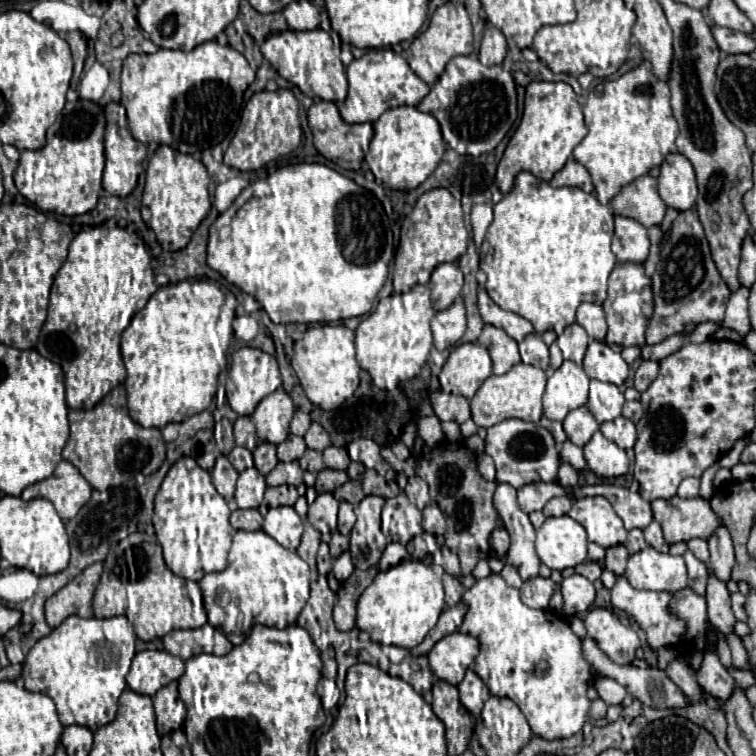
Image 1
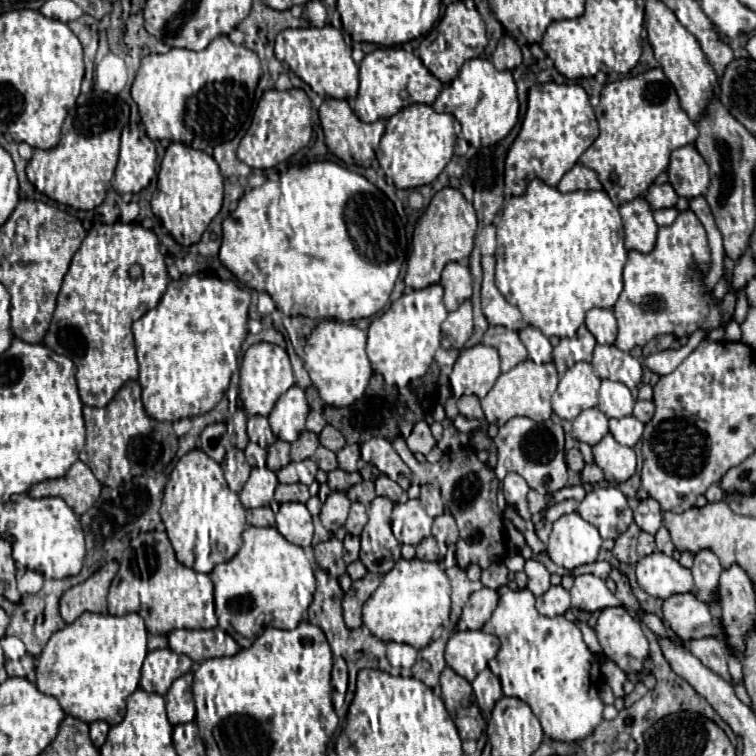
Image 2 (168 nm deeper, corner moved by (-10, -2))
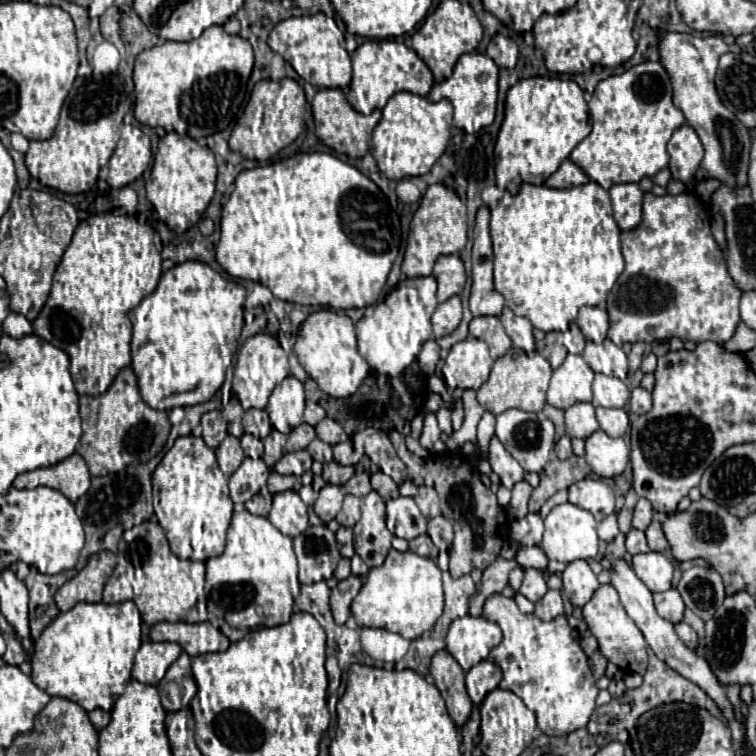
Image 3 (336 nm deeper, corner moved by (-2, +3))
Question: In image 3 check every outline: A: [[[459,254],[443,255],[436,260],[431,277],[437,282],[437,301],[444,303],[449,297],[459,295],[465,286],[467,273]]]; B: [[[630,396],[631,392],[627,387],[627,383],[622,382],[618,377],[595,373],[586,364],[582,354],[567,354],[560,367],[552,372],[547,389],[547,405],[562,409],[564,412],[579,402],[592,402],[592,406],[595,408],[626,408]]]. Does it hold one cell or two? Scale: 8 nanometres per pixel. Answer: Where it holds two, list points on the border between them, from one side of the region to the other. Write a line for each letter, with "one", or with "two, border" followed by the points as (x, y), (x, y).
A: one
B: two, border (595, 373), (590, 388), (592, 393), (591, 401)

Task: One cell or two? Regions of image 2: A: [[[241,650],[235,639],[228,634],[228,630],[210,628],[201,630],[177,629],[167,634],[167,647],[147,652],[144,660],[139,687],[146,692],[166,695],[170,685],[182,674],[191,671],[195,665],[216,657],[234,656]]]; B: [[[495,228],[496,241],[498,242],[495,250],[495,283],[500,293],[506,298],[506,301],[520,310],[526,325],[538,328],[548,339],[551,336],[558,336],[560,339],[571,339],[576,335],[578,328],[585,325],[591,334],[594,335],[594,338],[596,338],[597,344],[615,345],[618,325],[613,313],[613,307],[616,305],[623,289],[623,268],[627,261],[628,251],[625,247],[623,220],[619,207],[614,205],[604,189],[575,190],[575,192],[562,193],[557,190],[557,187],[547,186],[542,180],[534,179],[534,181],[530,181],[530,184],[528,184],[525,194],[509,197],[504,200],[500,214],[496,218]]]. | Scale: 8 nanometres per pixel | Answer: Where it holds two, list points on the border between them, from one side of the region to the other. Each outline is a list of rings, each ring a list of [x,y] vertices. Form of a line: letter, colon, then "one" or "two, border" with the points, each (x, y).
A: two, border (167, 647), (177, 653), (184, 653), (194, 665)
B: two, border (612, 309), (593, 307), (584, 316), (584, 324)

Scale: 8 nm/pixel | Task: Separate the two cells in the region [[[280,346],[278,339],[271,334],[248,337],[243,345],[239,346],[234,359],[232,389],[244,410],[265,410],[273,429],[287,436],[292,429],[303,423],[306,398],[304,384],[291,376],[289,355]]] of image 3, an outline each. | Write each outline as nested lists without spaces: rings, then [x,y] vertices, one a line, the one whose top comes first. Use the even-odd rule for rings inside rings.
[[[271,334],[252,335],[239,346],[233,364],[232,389],[244,410],[253,408],[265,410],[274,388],[280,385],[286,377],[291,376],[289,355],[280,346],[278,339]]]
[[[288,376],[272,391],[265,411],[273,429],[287,436],[292,429],[303,423],[305,404],[303,382]]]

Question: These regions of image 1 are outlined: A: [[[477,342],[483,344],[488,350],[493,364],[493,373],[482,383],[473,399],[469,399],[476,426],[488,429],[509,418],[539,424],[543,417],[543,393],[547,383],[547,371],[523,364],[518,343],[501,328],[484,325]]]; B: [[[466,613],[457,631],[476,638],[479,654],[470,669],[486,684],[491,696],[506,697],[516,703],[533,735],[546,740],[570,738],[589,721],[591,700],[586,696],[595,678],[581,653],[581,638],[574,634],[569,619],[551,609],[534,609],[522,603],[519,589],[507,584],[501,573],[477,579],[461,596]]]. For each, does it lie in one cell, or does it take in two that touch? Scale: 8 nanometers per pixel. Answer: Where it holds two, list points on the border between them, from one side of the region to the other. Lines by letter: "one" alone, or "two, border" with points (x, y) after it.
A: two, border (520, 360), (504, 373), (493, 373)
B: one

